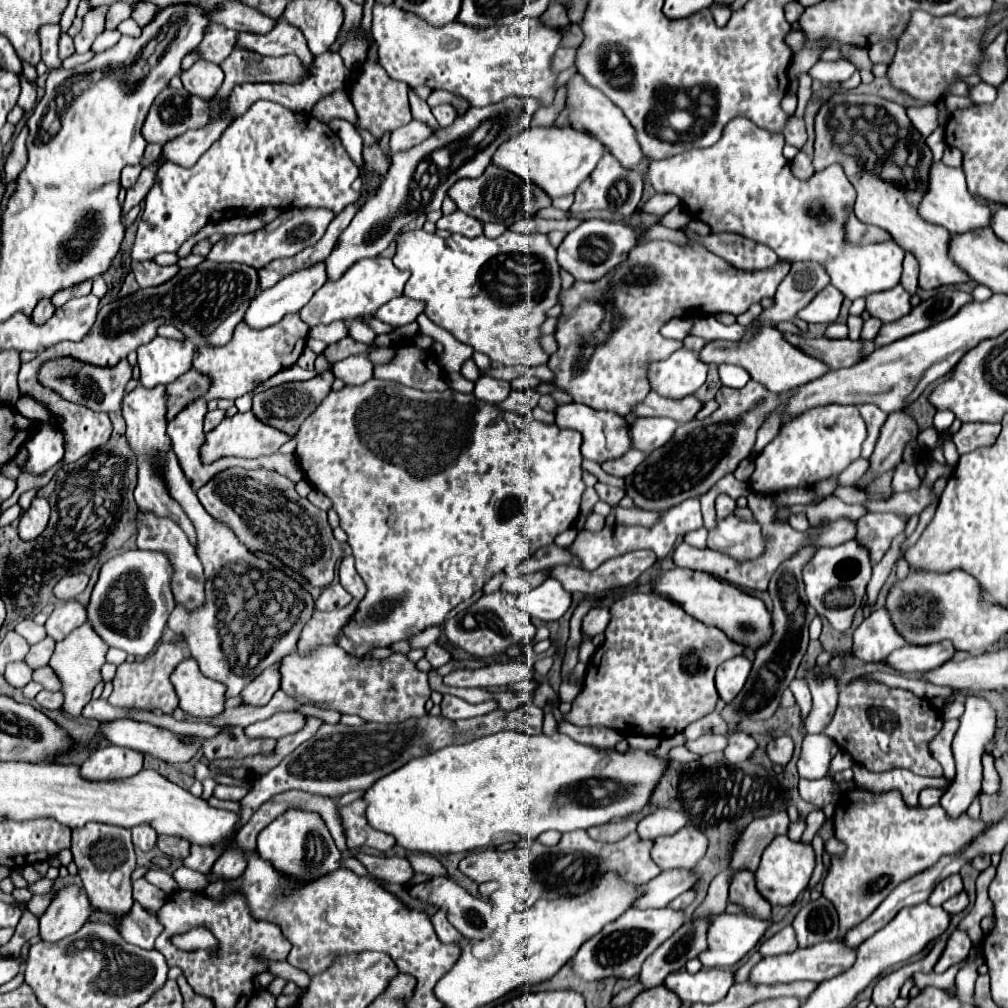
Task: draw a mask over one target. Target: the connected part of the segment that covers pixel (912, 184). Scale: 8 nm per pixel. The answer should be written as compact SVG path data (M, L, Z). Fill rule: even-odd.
M833 95L815 117L815 135L815 169L821 171L831 163L839 163L845 169L849 181L857 189L857 201L853 207L857 219L889 231L905 251L911 251L917 257L921 265L921 289L937 289L969 281L969 275L949 257L951 233L923 221L917 211L927 193L933 155L901 105L875 95ZM867 109L877 111L869 113Z

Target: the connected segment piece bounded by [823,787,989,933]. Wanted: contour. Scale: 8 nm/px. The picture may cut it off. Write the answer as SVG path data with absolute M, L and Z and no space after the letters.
M863 787L841 793L833 821L835 835L847 845L847 851L843 857L831 859L831 869L823 881L823 897L835 905L841 933L867 919L899 883L933 867L945 855L961 853L979 833L989 829L989 823L971 819L967 813L951 819L941 805L911 809L895 789L875 793Z

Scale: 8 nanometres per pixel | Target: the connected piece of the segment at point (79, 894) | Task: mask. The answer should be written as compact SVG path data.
M63 887L51 901L47 911L39 919L39 937L49 943L57 943L79 931L91 915L91 903L87 893L79 887Z

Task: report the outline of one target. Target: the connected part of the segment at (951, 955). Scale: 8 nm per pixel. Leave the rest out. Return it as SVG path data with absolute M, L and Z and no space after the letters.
M955 929L951 935L949 935L949 941L947 941L947 947L943 951L943 955L939 957L937 965L935 965L935 973L943 973L947 971L951 965L955 963L961 963L967 955L969 955L969 949L971 949L971 939L965 931L961 929Z

